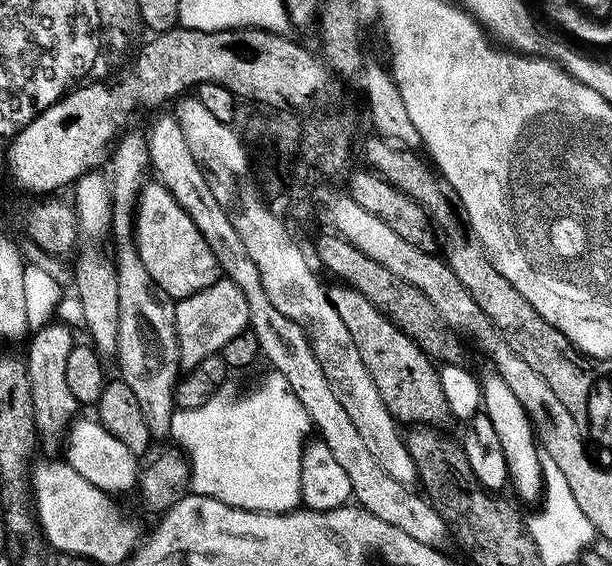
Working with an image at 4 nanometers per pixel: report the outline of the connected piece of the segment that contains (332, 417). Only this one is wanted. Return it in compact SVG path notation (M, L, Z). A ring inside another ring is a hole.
M168 114L156 119L146 130L145 137L149 167L152 174L154 170L155 181L170 190L175 201L193 218L198 229L204 229L203 237L210 250L214 251L221 273L232 280L234 286L242 290L242 294L246 294L248 322L250 330L258 338L261 357L276 367L273 369L287 382L298 402L302 402L311 427L320 431L319 439L328 447L328 452L334 454L338 466L346 470L348 486L355 503L370 510L370 514L378 514L382 522L398 526L398 530L410 534L410 538L417 542L426 542L426 546L440 548L443 540L450 536L446 522L419 491L402 486L402 482L394 482L394 478L390 478L390 474L386 474L386 470L374 462L354 422L350 422L346 409L339 404L338 398L334 398L334 390L330 390L330 382L326 382L326 374L322 374L322 366L318 366L318 358L314 358L314 350L306 334L270 303L270 297L262 287L262 278L258 275L258 266L254 265L254 260L238 237L231 213L218 202L207 173L191 154L175 117Z

